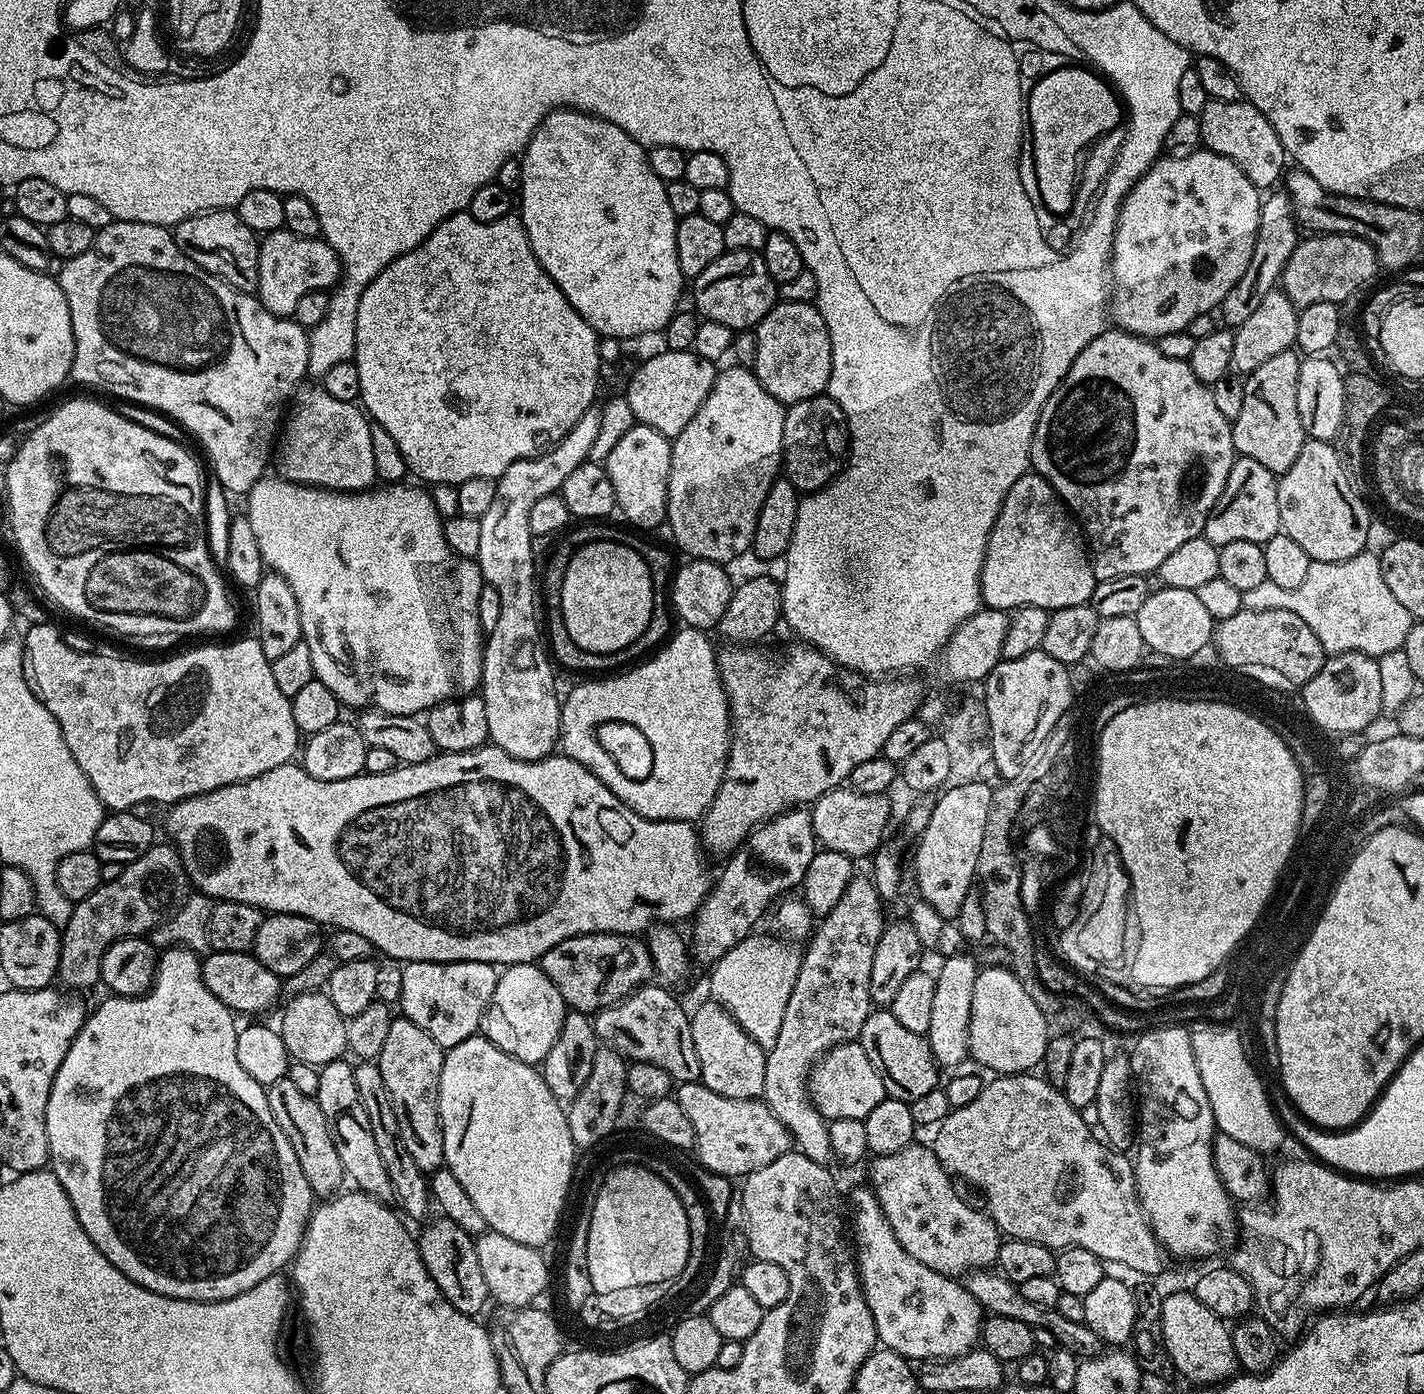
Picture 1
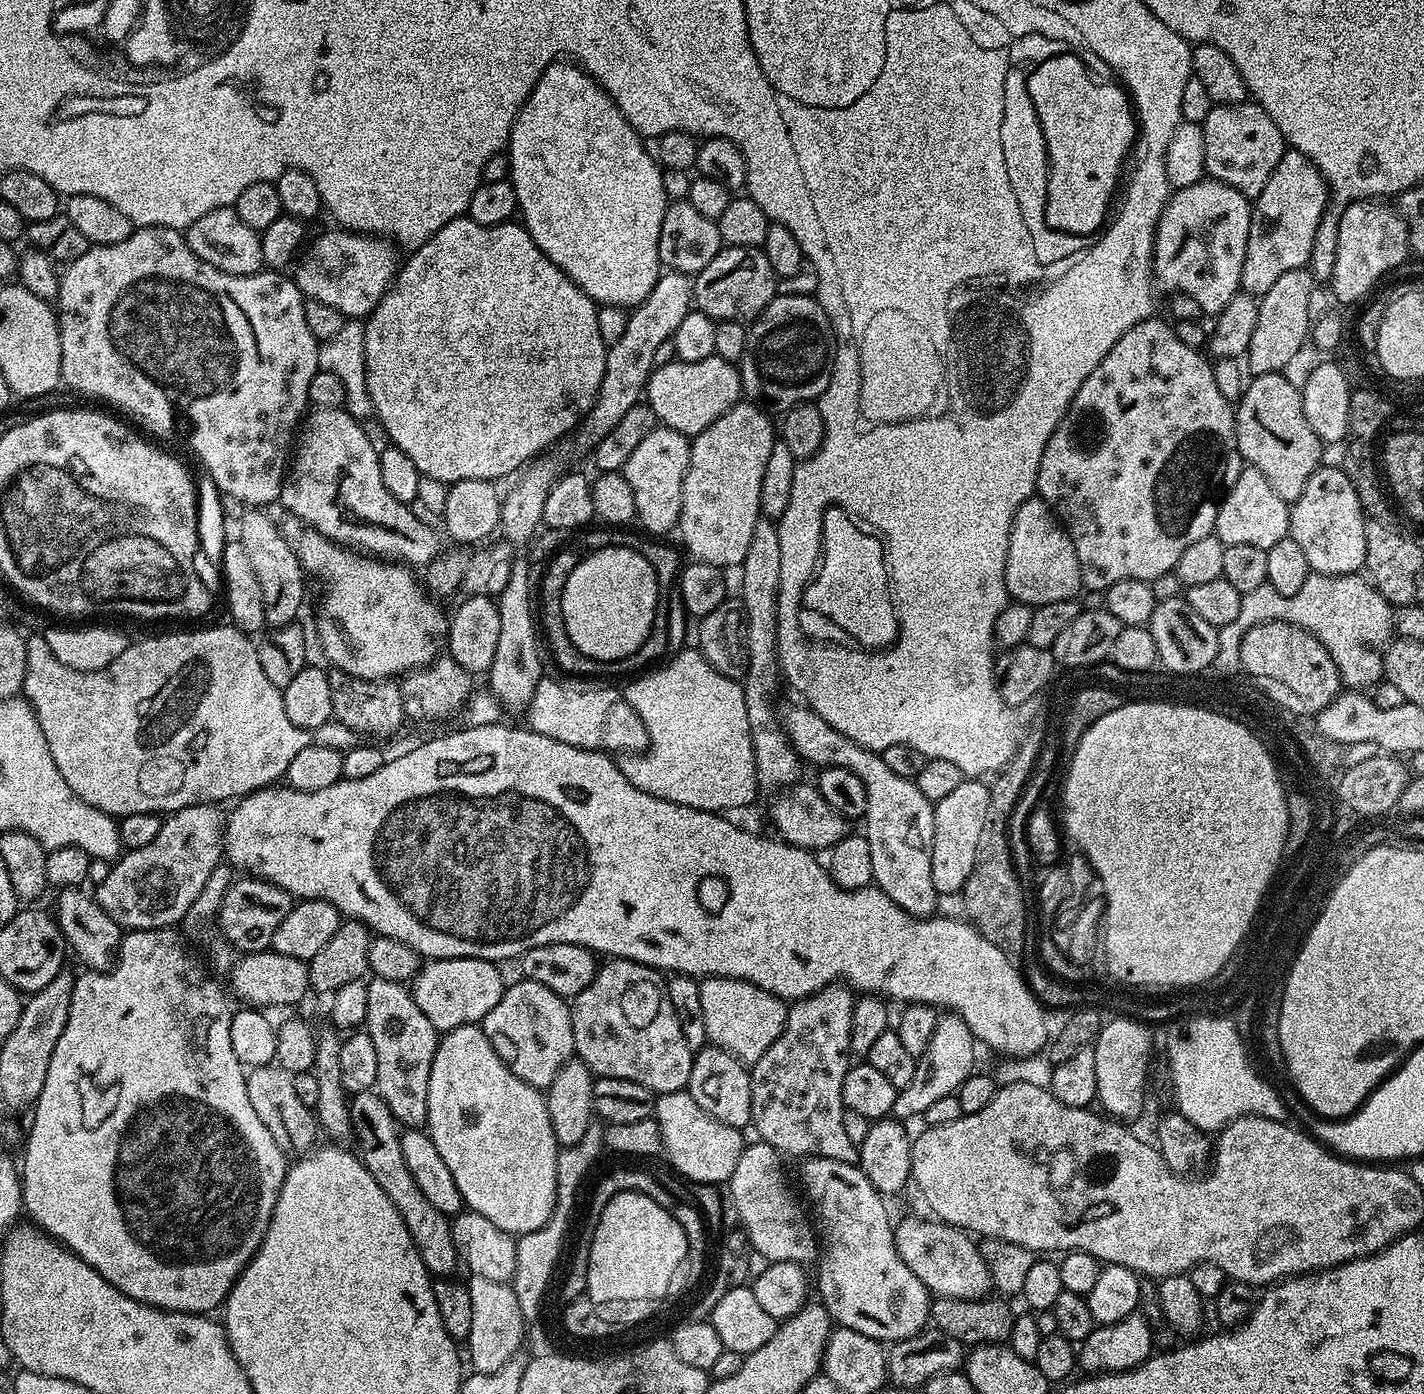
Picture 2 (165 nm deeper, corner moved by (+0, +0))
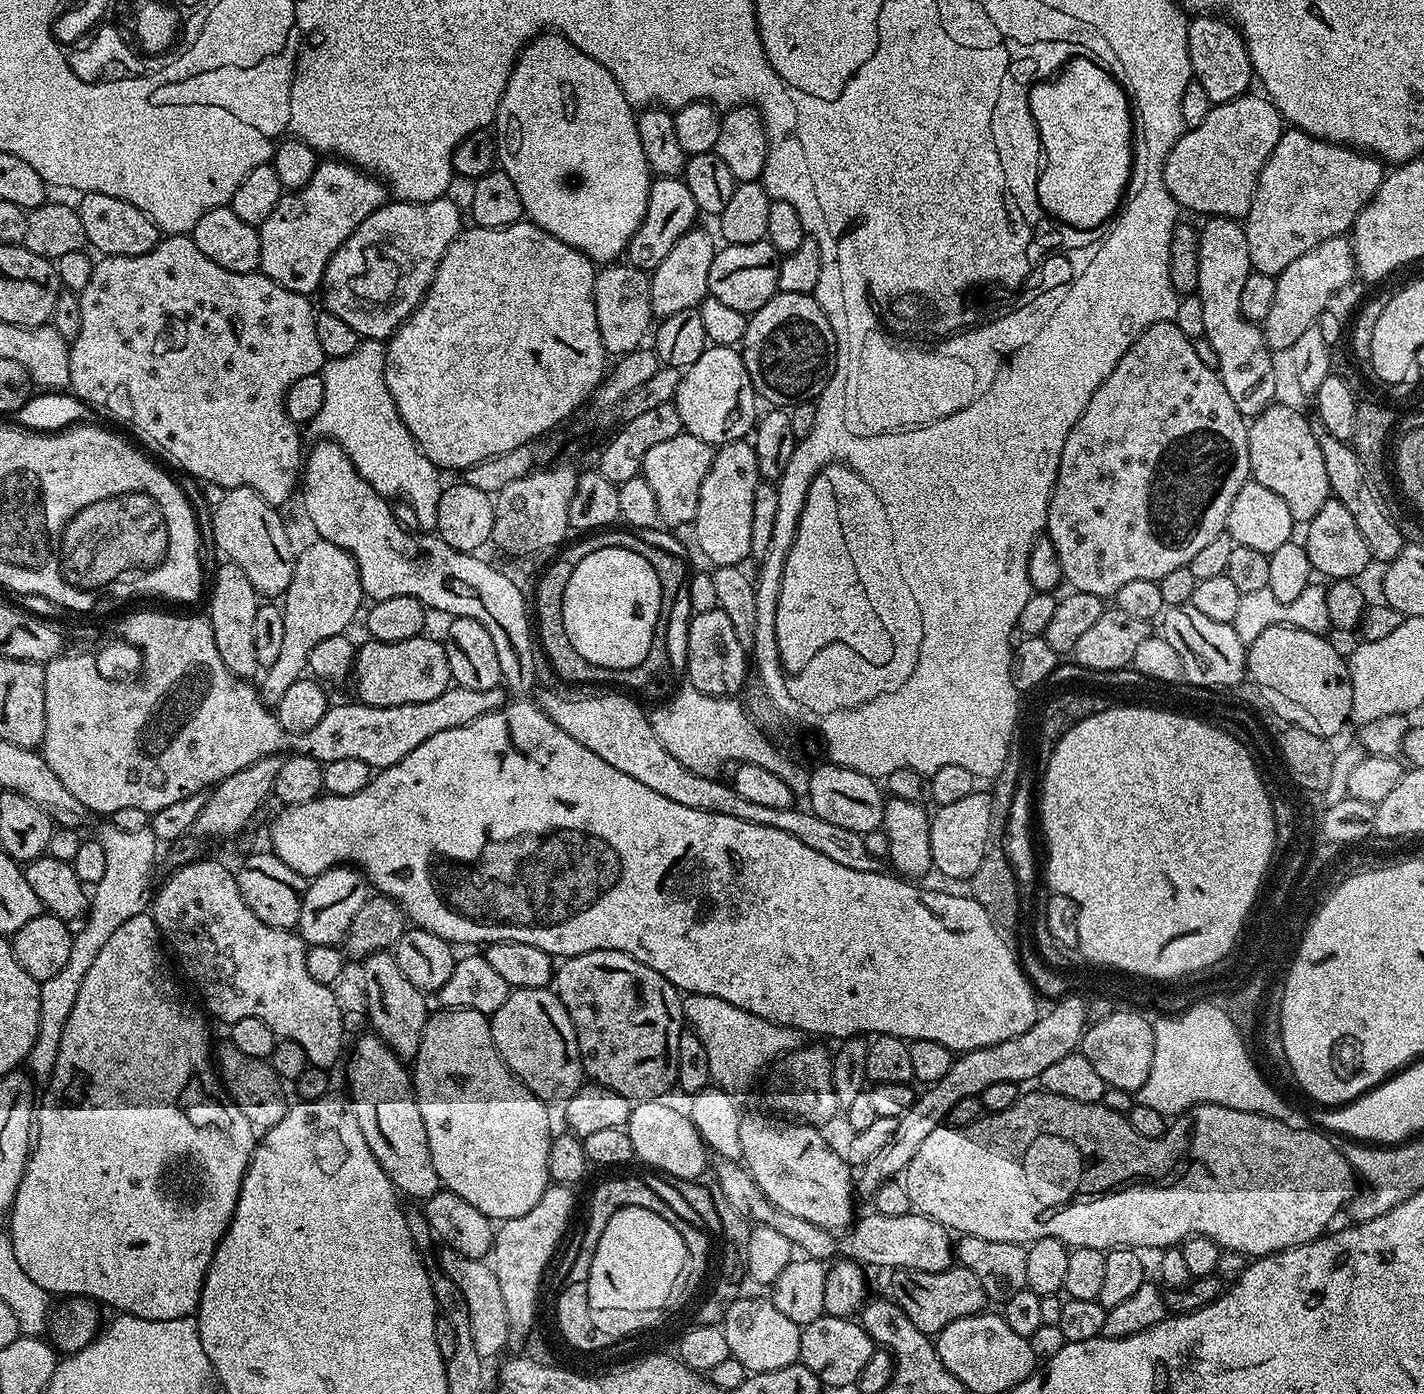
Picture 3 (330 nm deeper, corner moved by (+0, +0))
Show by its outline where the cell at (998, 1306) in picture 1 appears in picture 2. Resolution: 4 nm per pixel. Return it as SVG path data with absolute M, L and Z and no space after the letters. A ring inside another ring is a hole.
M908 1216L895 1225L896 1249L902 1262L914 1270L929 1293L963 1300L985 1299L993 1291L993 1286L990 1270L986 1270L986 1262L982 1262L979 1243L963 1228L955 1228L953 1224L935 1218L927 1219Z

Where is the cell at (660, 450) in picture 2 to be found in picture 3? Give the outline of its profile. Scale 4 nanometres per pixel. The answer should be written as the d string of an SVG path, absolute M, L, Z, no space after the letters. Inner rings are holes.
M683 430L667 442L661 442L659 446L650 446L650 450L646 450L646 458L640 471L654 490L658 514L665 525L692 524L695 521L702 478L706 478L706 474L712 469L713 455L713 445L702 442L702 438L694 438Z

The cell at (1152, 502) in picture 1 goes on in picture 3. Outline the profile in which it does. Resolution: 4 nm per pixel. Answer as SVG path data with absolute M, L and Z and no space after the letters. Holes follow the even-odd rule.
M1173 321L1158 322L1147 328L1133 342L1130 350L1122 354L1118 366L1110 370L1098 390L1094 390L1094 398L1090 398L1086 410L1082 410L1082 418L1074 422L1074 430L1070 430L1066 446L1062 446L1062 458L1058 462L1046 529L1047 539L1052 541L1058 554L1058 562L1062 566L1062 574L1069 589L1101 598L1112 598L1118 590L1122 590L1122 586L1126 586L1126 582L1135 582L1138 578L1163 581L1164 576L1171 572L1176 572L1179 568L1181 571L1190 562L1190 558L1198 554L1198 550L1203 550L1213 538L1218 538L1218 534L1225 531L1230 505L1234 503L1238 490L1242 490L1242 486L1250 479L1249 421L1238 410L1238 406L1234 406L1224 381L1220 379L1219 371L1202 363L1202 358L1198 358L1192 343L1193 340L1182 334L1182 330L1178 330Z

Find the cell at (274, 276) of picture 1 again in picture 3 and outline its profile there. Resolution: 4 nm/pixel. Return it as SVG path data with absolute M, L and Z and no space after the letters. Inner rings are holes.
M452 198L421 204L384 203L360 223L354 234L350 234L350 238L346 238L342 246L338 246L338 250L334 250L334 258L330 258L324 271L323 307L330 314L338 314L338 318L347 322L361 338L387 341L402 321L424 301L430 282L438 270L438 262L442 262L442 254L446 254L450 242L454 242L461 231L460 208Z

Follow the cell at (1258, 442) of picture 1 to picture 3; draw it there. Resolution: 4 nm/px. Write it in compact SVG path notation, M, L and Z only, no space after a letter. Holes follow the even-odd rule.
M1273 402L1258 415L1251 417L1248 425L1248 449L1251 479L1266 486L1266 490L1274 490L1274 494L1278 494L1278 498L1282 498L1282 502L1290 506L1290 514L1297 525L1307 525L1330 499L1326 462L1322 462L1322 450L1318 450L1318 438L1314 438L1312 420L1304 417L1298 409L1291 408L1288 402Z

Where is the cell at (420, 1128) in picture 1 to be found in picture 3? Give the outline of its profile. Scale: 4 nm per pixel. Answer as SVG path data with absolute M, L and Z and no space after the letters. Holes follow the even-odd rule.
M391 951L375 952L363 957L362 965L366 974L366 998L368 999L366 1016L372 1019L371 1031L380 1037L380 1041L389 1048L395 1056L408 1062L413 1059L422 1042L424 1027L430 1015L430 1007L425 993L419 992L398 970L398 962Z

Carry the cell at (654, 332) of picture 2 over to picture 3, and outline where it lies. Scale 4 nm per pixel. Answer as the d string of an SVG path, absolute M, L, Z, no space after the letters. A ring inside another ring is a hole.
M700 226L693 227L692 231L682 234L682 238L674 242L674 250L670 250L670 254L662 258L658 267L652 269L650 302L653 317L663 318L670 314L678 314L678 310L690 310L704 301L704 297L708 295L710 266L718 251L717 241L713 240L700 229Z

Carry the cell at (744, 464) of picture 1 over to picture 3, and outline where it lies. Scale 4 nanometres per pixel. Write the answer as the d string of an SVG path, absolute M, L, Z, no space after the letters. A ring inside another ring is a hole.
M747 439L735 440L729 444L721 444L715 449L712 458L712 469L702 478L702 490L698 494L698 510L694 527L698 544L707 553L714 566L743 565L744 559L752 556L750 550L750 521L754 519L754 490L762 483L758 470L756 451Z

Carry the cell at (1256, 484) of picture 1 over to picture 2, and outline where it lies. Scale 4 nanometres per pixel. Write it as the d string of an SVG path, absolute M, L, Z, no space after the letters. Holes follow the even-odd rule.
M1244 466L1238 474L1238 482L1230 486L1230 490L1224 495L1223 502L1220 503L1214 535L1227 545L1245 544L1267 549L1274 546L1274 542L1282 542L1289 535L1289 511L1289 501L1278 498L1274 486L1266 482L1262 470Z

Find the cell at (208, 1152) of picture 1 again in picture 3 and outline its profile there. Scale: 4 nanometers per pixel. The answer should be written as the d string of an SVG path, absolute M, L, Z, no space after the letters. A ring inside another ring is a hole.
M147 911L139 912L134 914L134 918L126 918L126 922L114 930L106 946L98 950L98 958L94 958L90 970L86 970L74 1010L70 1010L70 1018L66 1018L66 1026L62 1030L58 1058L46 1081L48 1089L42 1092L42 1099L34 1113L34 1143L26 1174L18 1186L10 1213L14 1258L18 1258L18 1266L22 1266L31 1281L36 1282L42 1290L56 1298L87 1298L100 1306L109 1304L117 1308L117 1313L147 1320L173 1320L195 1313L200 1305L208 1267L212 1265L216 1248L226 1234L228 1223L232 1221L240 1197L242 1178L258 1143L257 1129L252 1127L246 1114L242 1114L239 1106L232 1101L231 1095L224 1091L214 1071L214 1044L208 1041L209 1021L205 1013L195 1003L192 1005L184 1000L179 986L172 981L160 957L160 948L162 952L162 937L156 929L156 923Z

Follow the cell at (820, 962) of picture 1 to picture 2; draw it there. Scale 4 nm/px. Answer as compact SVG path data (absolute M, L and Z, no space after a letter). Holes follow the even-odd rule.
M843 983L828 984L821 992L789 1007L782 1034L750 1068L751 1127L763 1143L788 1156L821 1156L859 1165L860 1150L842 1130L842 1086L850 1067L850 1022L857 997Z

